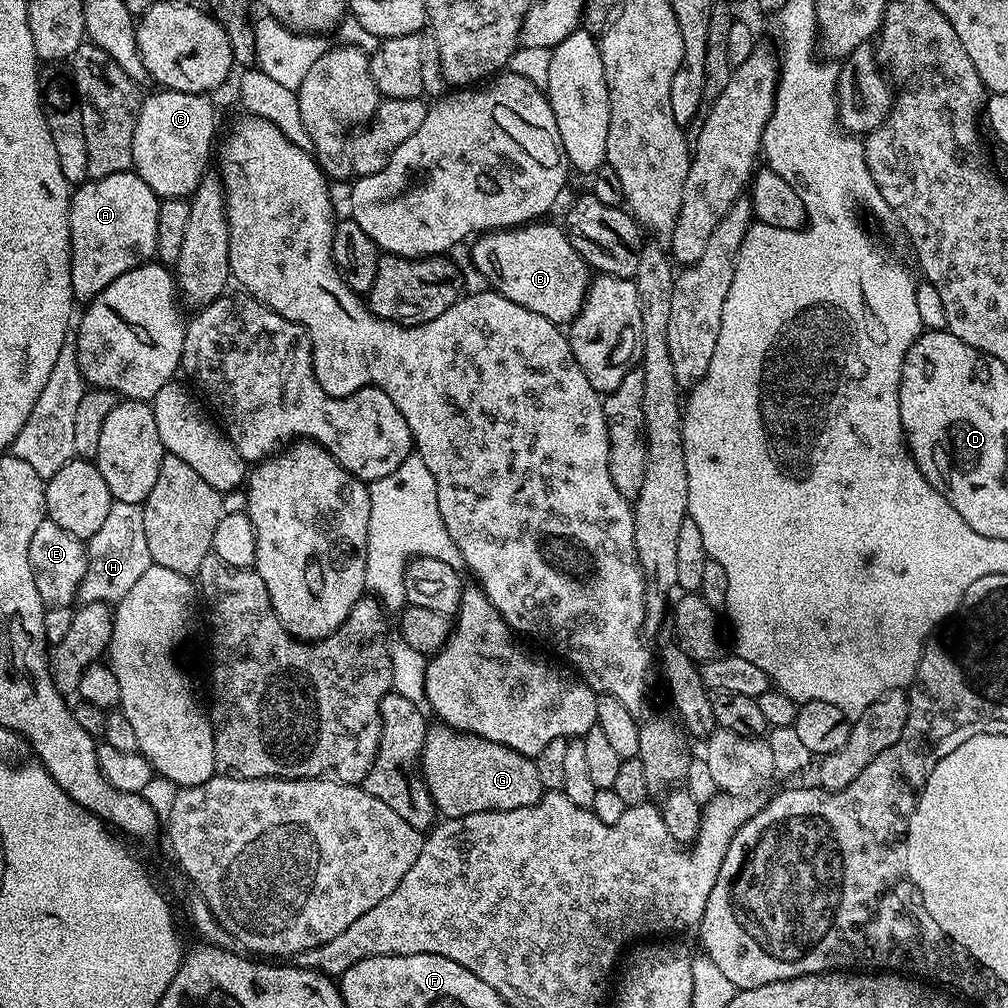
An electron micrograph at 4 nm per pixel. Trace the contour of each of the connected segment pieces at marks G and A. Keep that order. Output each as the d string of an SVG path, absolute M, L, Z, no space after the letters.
M436 726L436 728L430 732L430 752L432 748L432 764L428 764L424 768L422 773L422 779L425 786L428 788L428 792L432 795L432 801L436 804L436 811L441 817L451 818L453 816L465 816L466 814L478 814L479 812L501 812L502 810L514 810L515 808L521 808L522 806L534 806L544 797L546 789L542 786L542 777L538 775L538 766L535 759L530 756L523 756L518 754L514 750L510 750L506 746L502 746L496 742L490 742L486 738L481 736L474 736L470 732L460 732L454 727L449 726Z
M132 170L110 174L106 178L98 178L97 180L89 179L71 193L70 207L68 209L68 230L70 233L70 263L72 265L72 295L77 301L87 302L93 300L103 288L110 286L110 282L114 282L114 278L118 278L122 274L134 270L139 264L149 263L156 256L160 202L161 197L156 196L154 190L150 190L150 186L146 186L146 182L142 182L142 178Z

